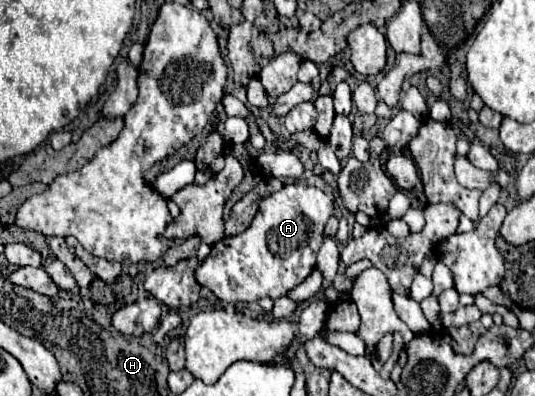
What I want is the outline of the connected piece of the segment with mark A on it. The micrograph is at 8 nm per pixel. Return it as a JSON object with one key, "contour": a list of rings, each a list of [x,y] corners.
{"contour":[[[286,183],[280,191],[260,201],[258,213],[252,225],[234,237],[224,237],[212,245],[210,255],[196,269],[196,281],[208,287],[220,301],[258,301],[260,297],[282,297],[294,285],[300,285],[316,267],[316,253],[324,241],[324,227],[334,211],[334,201],[326,197],[318,187],[306,183]]]}

